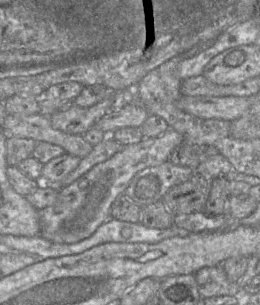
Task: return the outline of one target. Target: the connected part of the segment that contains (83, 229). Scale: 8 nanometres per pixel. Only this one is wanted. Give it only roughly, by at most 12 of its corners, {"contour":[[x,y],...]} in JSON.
{"contour":[[168,129],[95,165],[38,210],[40,236],[89,238],[140,171],[170,161]]}

